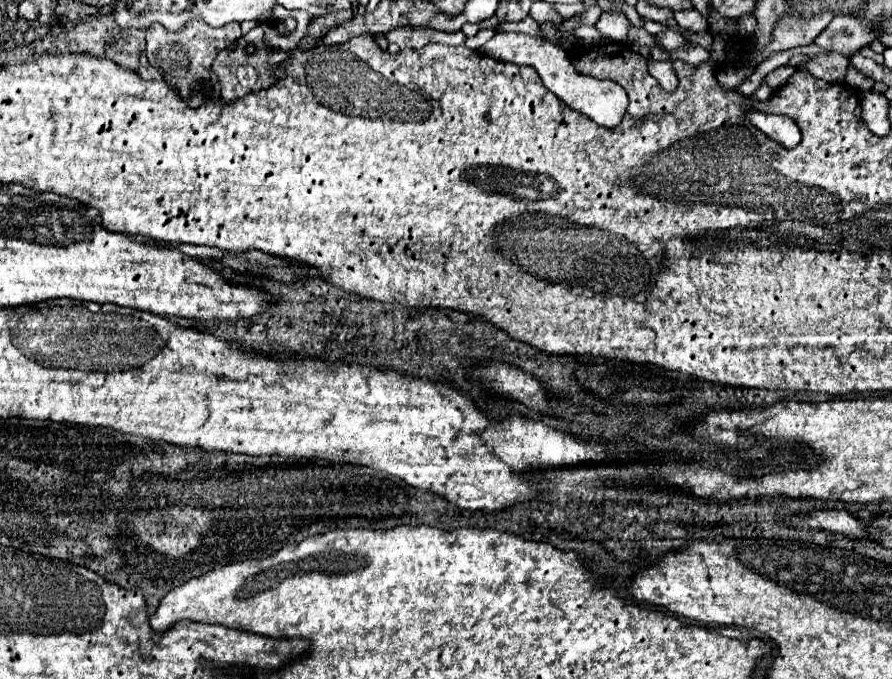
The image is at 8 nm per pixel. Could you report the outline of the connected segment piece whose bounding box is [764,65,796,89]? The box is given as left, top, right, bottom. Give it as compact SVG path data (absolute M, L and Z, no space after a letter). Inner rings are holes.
M788 65L778 67L778 69L774 69L774 71L764 79L764 83L766 83L770 89L780 89L782 85L786 85L786 81L792 77L794 71L796 71L796 67L788 67Z

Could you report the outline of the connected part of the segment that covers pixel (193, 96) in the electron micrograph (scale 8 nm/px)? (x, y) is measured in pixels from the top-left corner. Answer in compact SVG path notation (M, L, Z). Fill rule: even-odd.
M192 19L184 29L168 31L164 25L154 23L146 29L146 57L148 63L170 83L174 85L180 95L188 101L188 105L196 107L202 103L204 93L212 89L210 79L210 65L220 49L232 45L240 37L240 25L222 25L222 27L210 27L202 19ZM200 83L204 85L204 93L192 93L192 87Z

